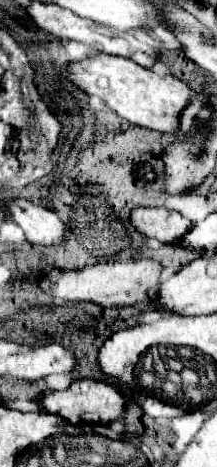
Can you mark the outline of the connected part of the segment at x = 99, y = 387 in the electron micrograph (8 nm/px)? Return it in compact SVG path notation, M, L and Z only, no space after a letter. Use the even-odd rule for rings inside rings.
M76 380L68 390L64 392L56 392L56 390L46 390L44 398L40 400L40 404L52 412L58 414L62 418L66 418L72 424L82 424L82 422L90 422L90 424L108 424L114 422L116 418L120 418L128 406L128 398L114 386L106 384L106 382L96 382L96 380Z

